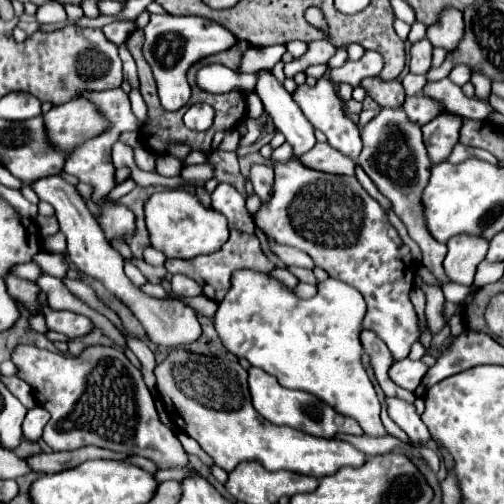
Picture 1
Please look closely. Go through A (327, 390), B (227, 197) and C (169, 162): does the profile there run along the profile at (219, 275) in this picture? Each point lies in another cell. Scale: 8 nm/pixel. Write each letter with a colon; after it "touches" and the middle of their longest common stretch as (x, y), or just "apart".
A: touches (238, 269)
B: touches (242, 231)
C: apart

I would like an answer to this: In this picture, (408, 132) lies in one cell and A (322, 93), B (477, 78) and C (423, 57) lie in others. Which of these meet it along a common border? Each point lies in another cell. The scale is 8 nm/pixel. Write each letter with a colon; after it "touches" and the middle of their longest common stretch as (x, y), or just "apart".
A: touches (362, 144)
B: apart
C: apart

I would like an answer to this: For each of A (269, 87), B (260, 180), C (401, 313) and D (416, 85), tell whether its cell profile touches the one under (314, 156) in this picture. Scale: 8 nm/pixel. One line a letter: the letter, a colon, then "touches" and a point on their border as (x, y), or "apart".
A: touches (308, 151)
B: apart
C: touches (323, 170)
D: apart

